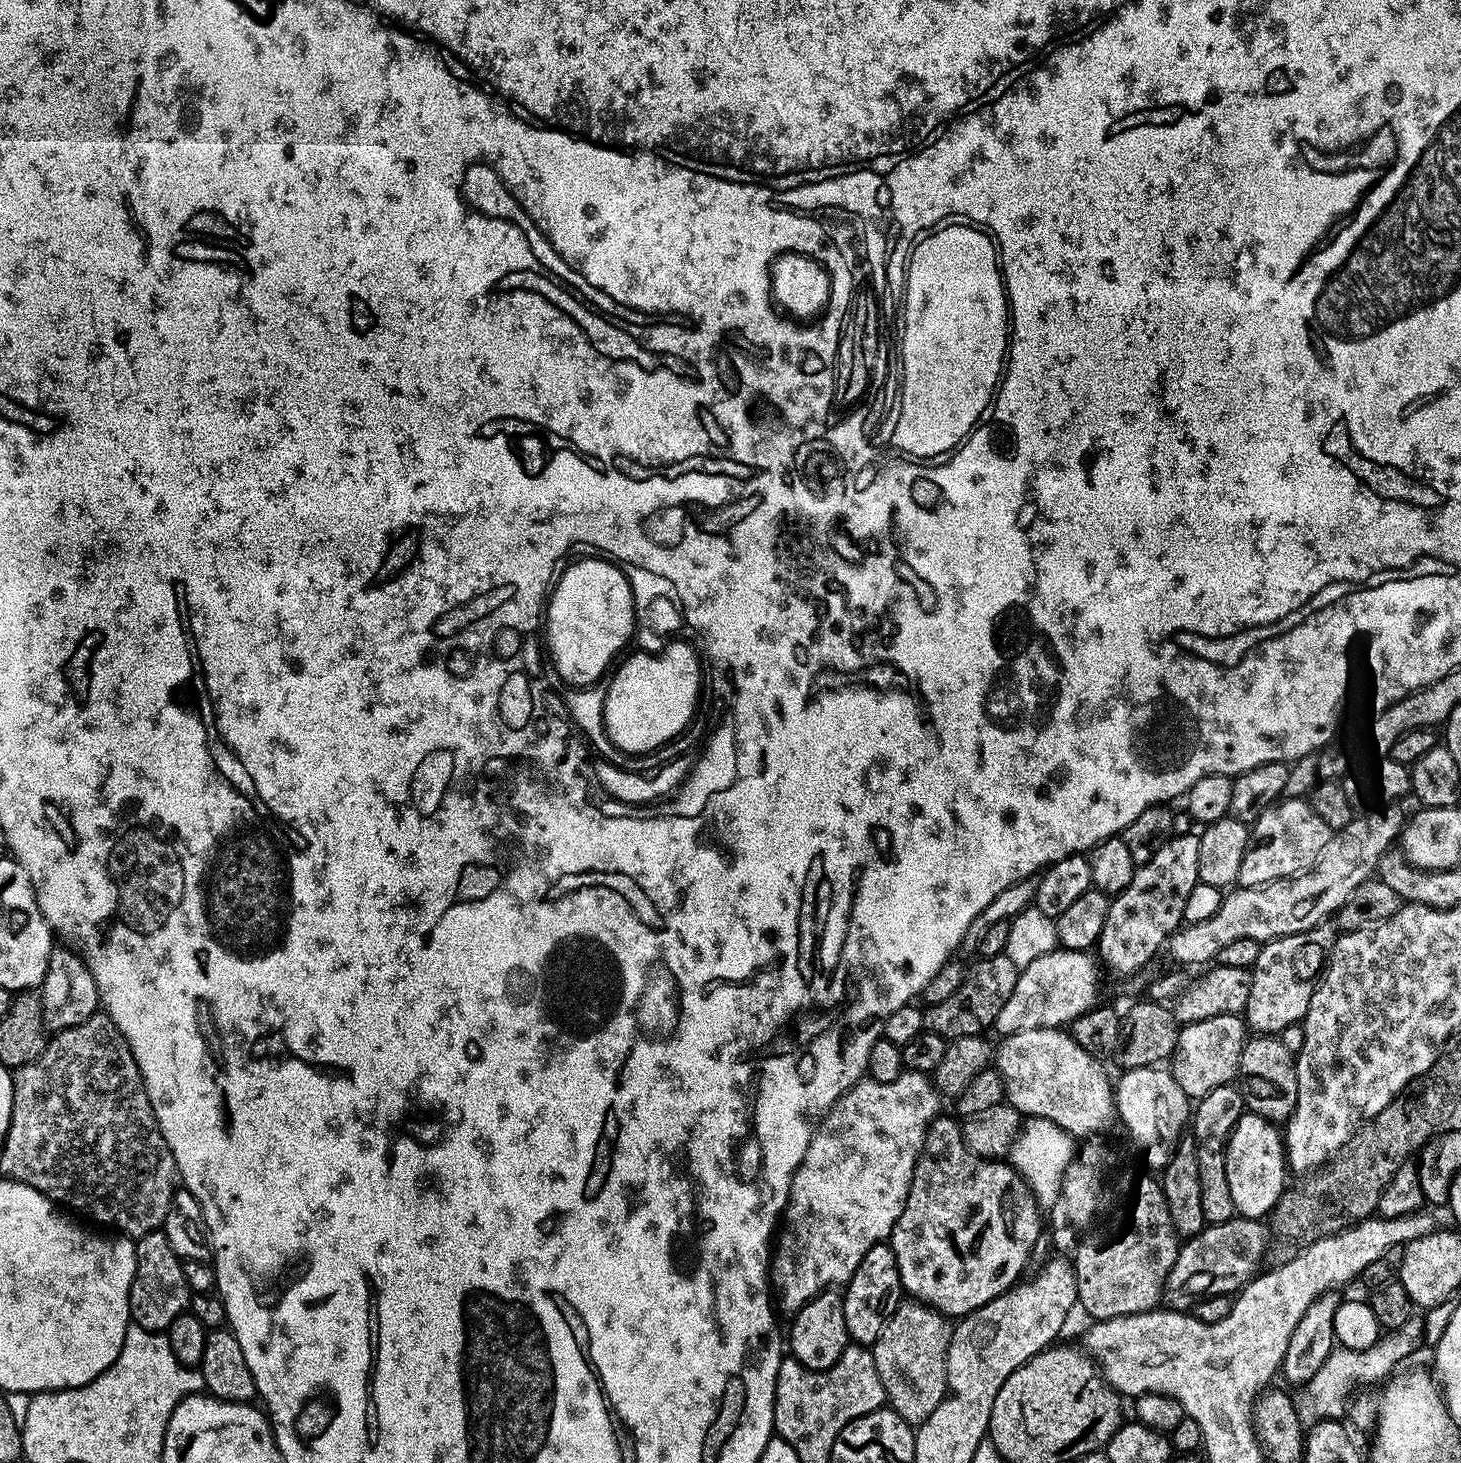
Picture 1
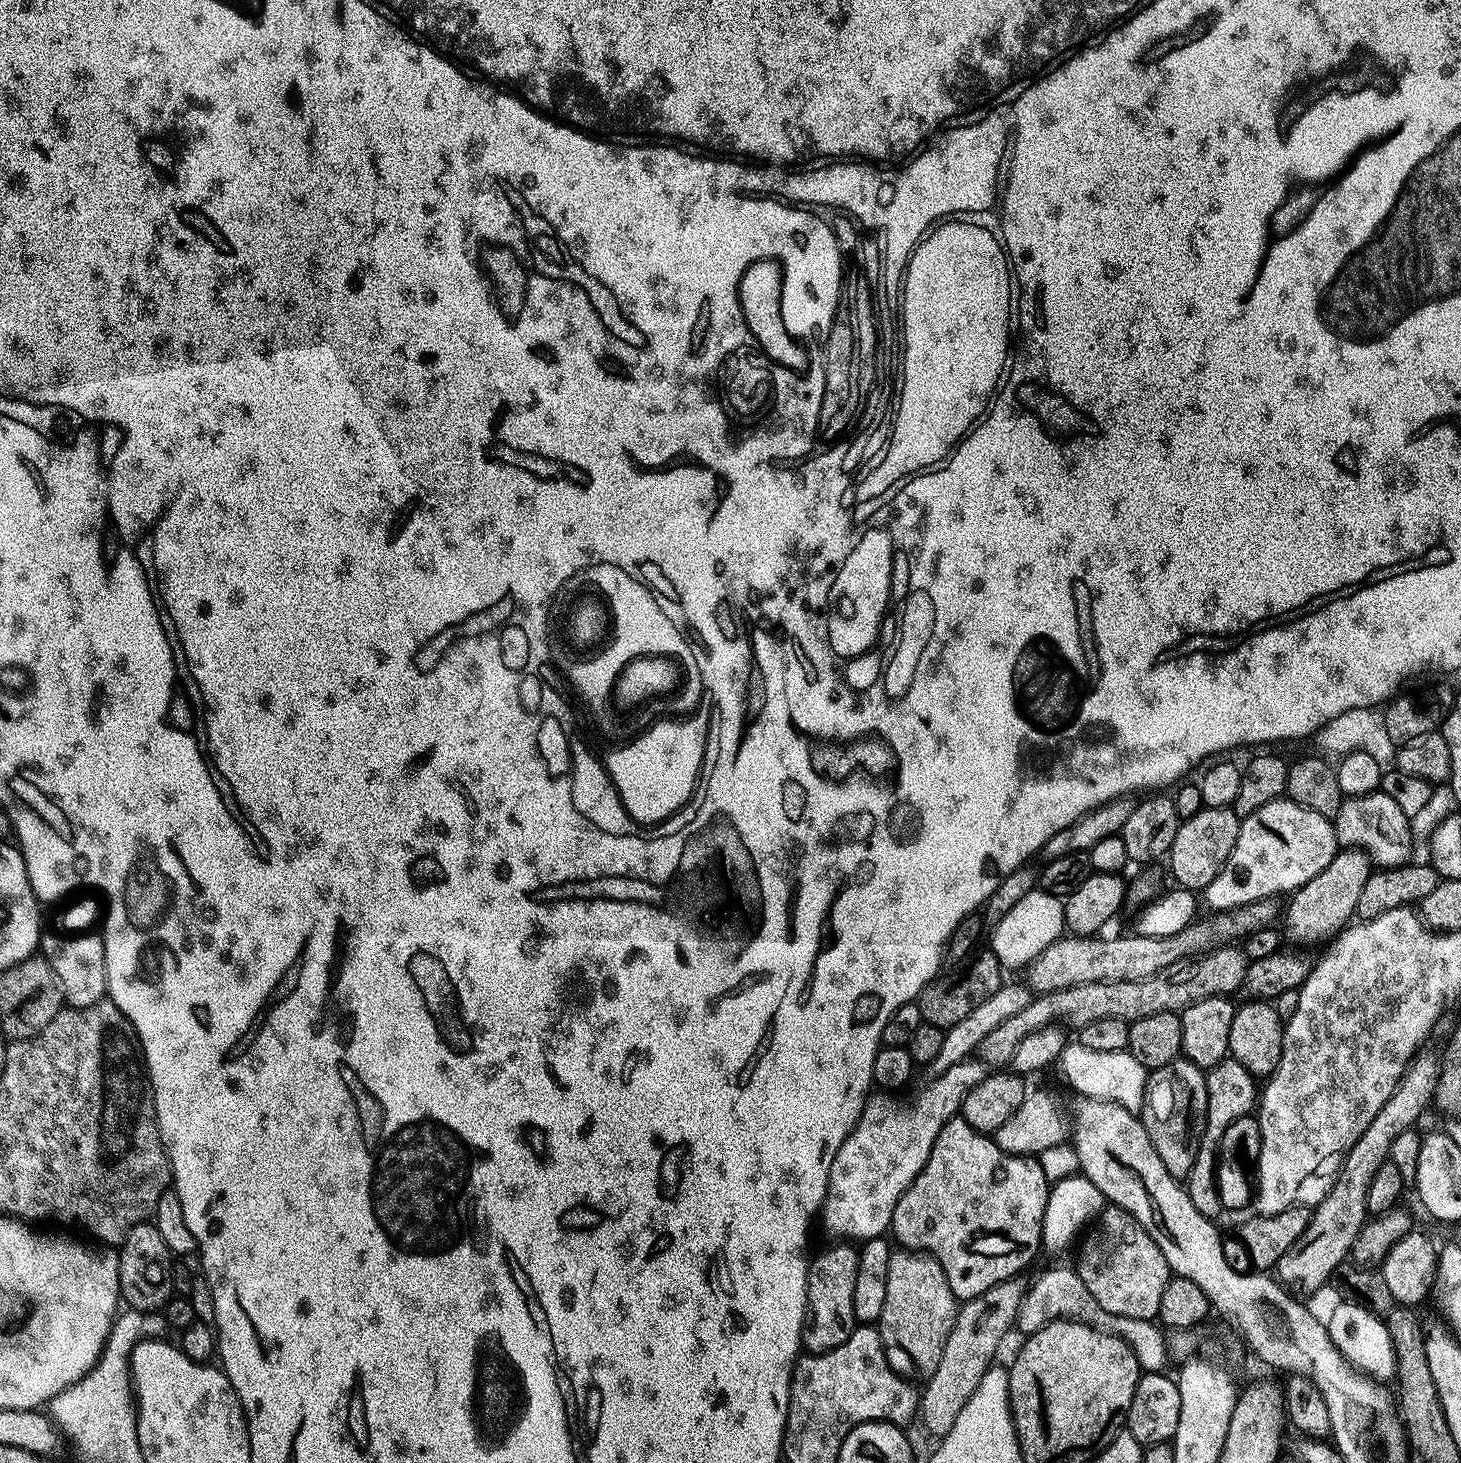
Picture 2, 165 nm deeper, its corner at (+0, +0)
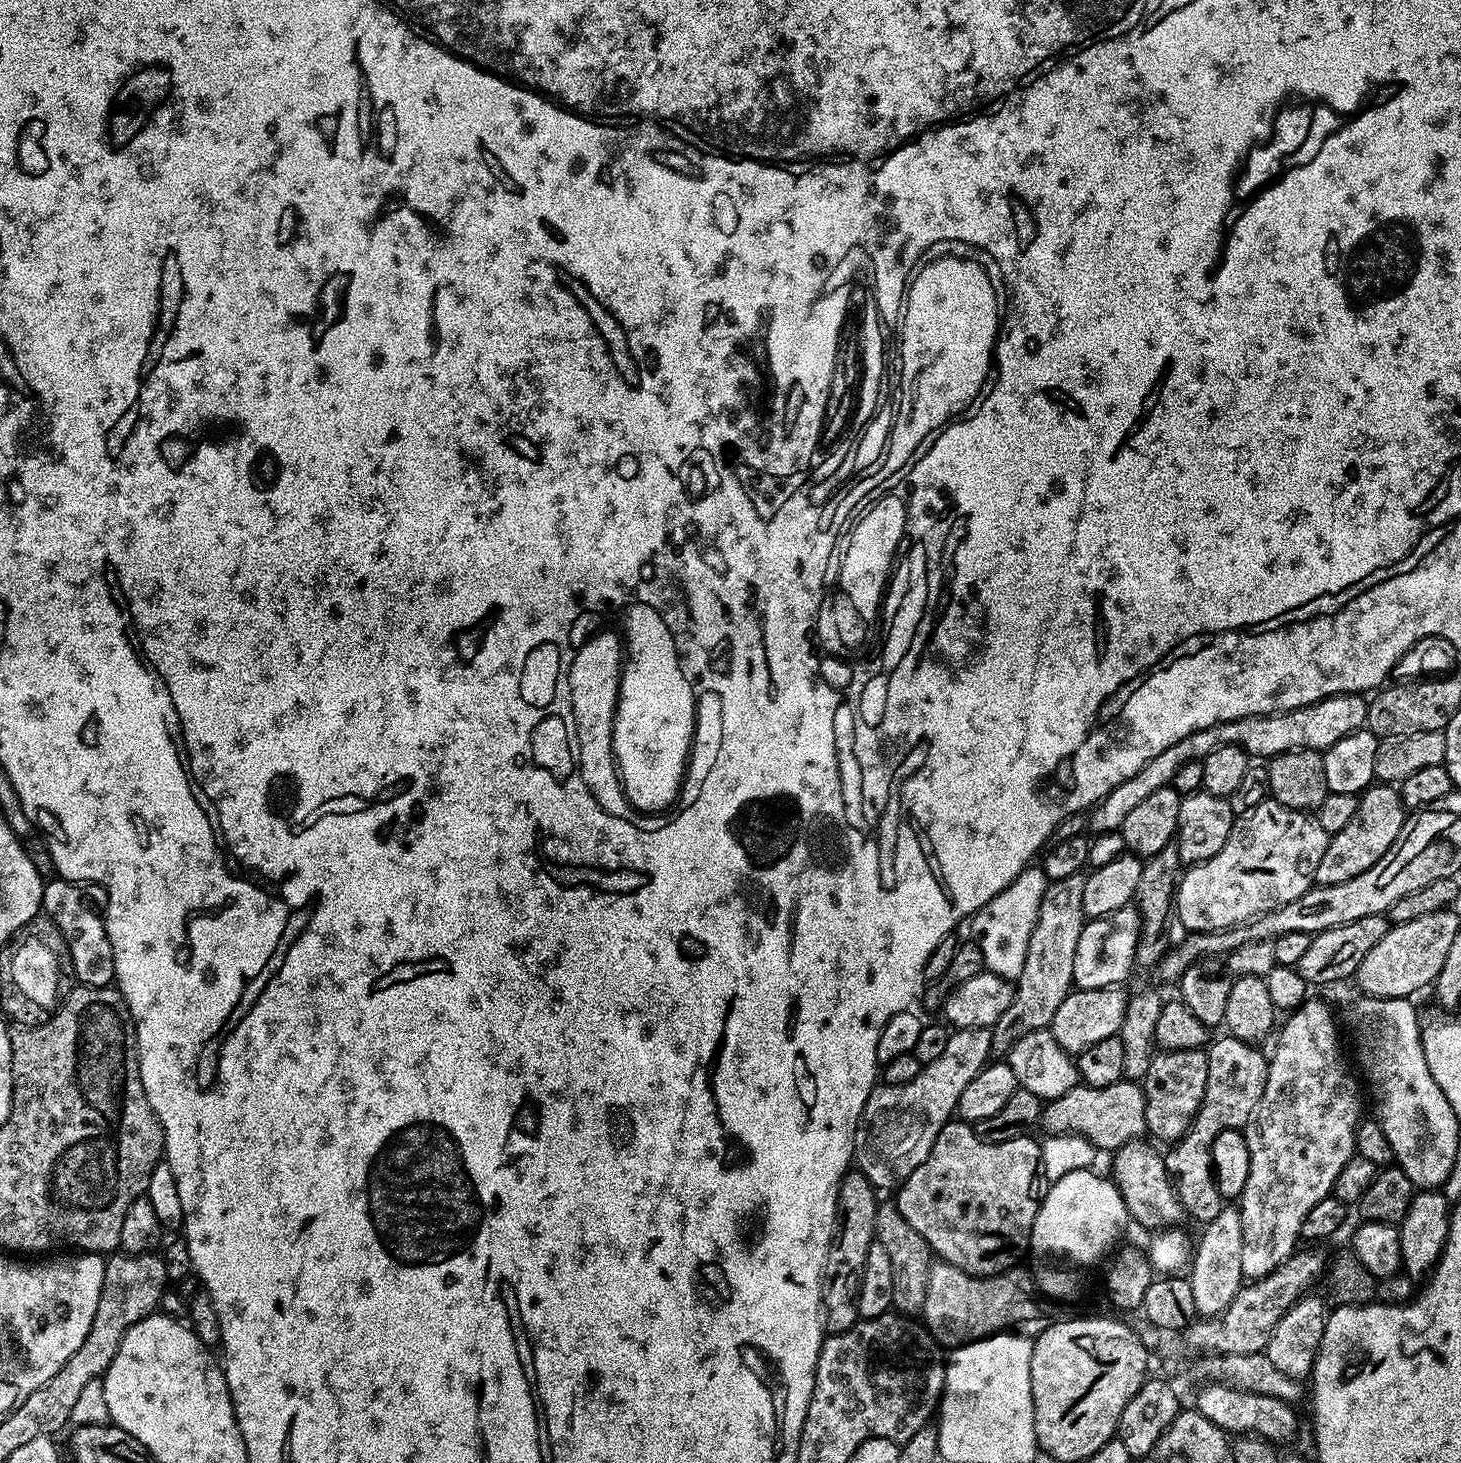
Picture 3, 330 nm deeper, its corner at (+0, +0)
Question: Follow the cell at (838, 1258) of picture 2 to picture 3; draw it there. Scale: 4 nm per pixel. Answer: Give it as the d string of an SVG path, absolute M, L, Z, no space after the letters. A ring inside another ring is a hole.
M858 1170L845 1172L838 1186L836 1203L836 1228L832 1232L832 1244L828 1247L824 1273L820 1276L820 1303L822 1319L829 1333L845 1332L856 1325L858 1313L856 1299L860 1289L862 1270L866 1266L866 1254L876 1238L874 1214L878 1203L877 1189Z

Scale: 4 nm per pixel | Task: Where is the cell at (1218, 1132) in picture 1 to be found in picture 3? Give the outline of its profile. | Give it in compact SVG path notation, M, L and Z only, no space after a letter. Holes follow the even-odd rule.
M1227 1034L1221 1040L1213 1039L1207 1045L1208 1069L1202 1106L1184 1137L1167 1149L1164 1156L1164 1169L1172 1179L1172 1189L1181 1209L1197 1220L1200 1226L1214 1222L1226 1206L1223 1194L1216 1185L1216 1172L1212 1168L1214 1138L1222 1130L1240 1130L1256 1115L1258 1102L1266 1090L1268 1077L1267 1055L1263 1056L1255 1044L1247 1044Z

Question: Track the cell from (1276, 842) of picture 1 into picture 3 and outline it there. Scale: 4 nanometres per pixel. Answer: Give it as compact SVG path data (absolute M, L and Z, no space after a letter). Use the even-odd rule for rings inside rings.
M1269 798L1245 816L1233 819L1230 838L1226 838L1226 846L1222 846L1214 858L1181 875L1174 897L1174 916L1188 932L1220 932L1224 928L1246 924L1263 912L1286 906L1286 902L1302 898L1302 894L1313 887L1318 862L1322 862L1322 854L1326 854L1329 839L1330 834L1322 830L1320 823L1309 813L1287 808Z

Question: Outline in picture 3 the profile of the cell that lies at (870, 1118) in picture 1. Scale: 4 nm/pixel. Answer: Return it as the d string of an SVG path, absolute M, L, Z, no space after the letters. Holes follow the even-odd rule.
M1083 875L1053 880L1049 883L1046 894L1042 898L1042 910L1038 914L1034 934L1030 936L1030 946L1026 948L1026 966L1022 966L1022 974L1015 985L1016 996L1010 1002L1006 1014L1002 1014L1002 1018L998 1018L998 1022L991 1027L993 1053L1007 1053L1008 1049L1026 1034L1045 1031L1051 1025L1058 1006L1062 1006L1062 1002L1069 992L1073 991L1074 950L1078 950L1078 938L1086 923L1086 917L1082 910L1083 885Z

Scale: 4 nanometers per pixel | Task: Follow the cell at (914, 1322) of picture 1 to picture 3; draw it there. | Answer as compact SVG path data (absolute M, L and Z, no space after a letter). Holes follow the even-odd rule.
M894 1202L877 1203L874 1214L875 1243L886 1246L886 1254L890 1254L890 1267L894 1270L894 1298L892 1308L900 1314L916 1314L926 1302L928 1275L934 1263L934 1253L928 1243L902 1218L902 1210ZM916 1312L916 1313L912 1313Z

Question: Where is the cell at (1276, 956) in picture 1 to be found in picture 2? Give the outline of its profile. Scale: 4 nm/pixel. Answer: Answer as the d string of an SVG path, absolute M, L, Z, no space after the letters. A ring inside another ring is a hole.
M1345 848L1310 882L1306 882L1287 897L1288 909L1283 909L1282 932L1292 944L1316 944L1319 940L1331 941L1353 923L1358 906L1358 894L1366 886L1366 878L1374 871L1368 856L1358 848Z

